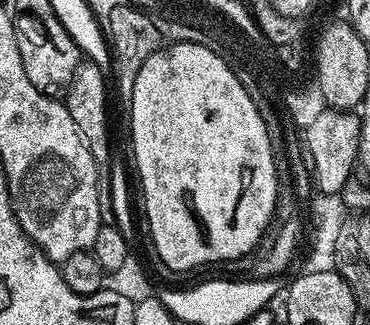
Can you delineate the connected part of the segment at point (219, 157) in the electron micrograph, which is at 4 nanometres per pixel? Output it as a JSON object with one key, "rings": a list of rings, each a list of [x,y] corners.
{"rings":[[[172,42],[166,49],[152,53],[149,61],[141,65],[137,73],[137,81],[133,81],[133,93],[129,96],[131,103],[131,147],[135,150],[135,167],[137,183],[145,197],[145,209],[149,217],[149,229],[153,237],[153,245],[160,254],[161,261],[169,268],[180,273],[191,271],[194,267],[203,267],[206,263],[219,263],[242,259],[252,253],[264,235],[272,226],[279,203],[279,172],[275,169],[275,154],[271,148],[271,138],[267,132],[265,121],[261,121],[261,113],[254,107],[249,93],[242,88],[241,81],[234,76],[233,69],[215,52],[201,44],[191,42]]]}

